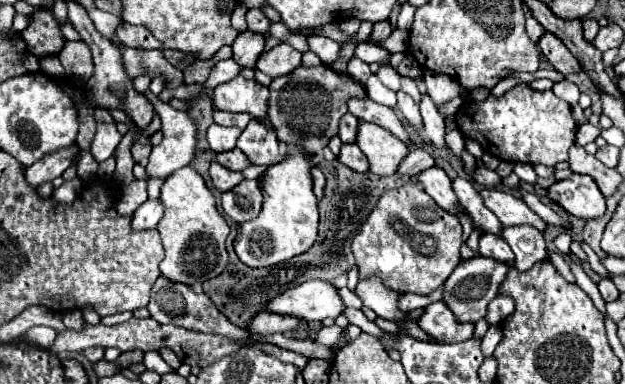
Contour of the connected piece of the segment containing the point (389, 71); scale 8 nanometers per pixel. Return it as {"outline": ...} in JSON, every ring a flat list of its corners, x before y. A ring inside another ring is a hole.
{"outline":[[379,68,375,74,387,88,399,90,399,74,393,68]]}

